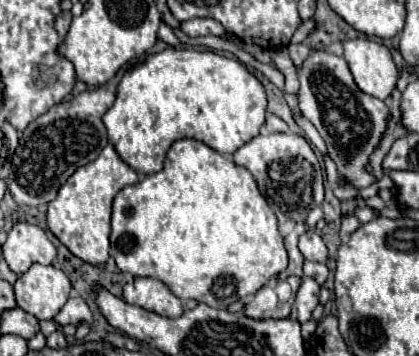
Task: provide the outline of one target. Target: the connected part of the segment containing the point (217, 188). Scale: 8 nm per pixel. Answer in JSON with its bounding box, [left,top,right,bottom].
[109,139,287,309]

